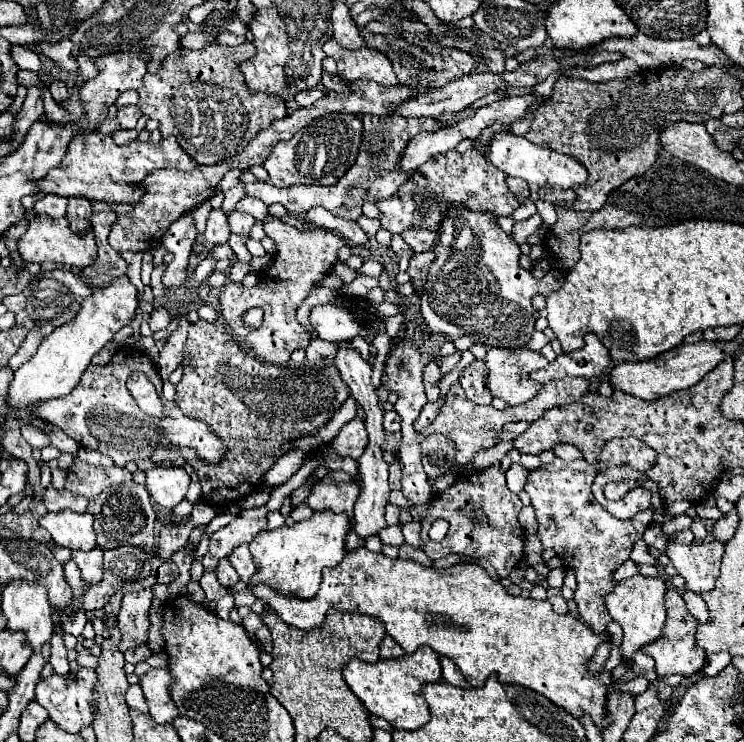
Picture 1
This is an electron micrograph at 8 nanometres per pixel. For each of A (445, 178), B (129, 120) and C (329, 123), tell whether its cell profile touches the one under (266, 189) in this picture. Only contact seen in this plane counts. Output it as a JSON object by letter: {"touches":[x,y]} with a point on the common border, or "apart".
{"A":{"touches":[396,191]},"B":"apart","C":{"touches":[340,178]}}

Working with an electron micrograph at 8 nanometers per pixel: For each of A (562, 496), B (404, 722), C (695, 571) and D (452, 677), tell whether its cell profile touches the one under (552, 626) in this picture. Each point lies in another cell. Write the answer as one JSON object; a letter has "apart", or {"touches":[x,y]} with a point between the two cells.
{"A":{"touches":[588,626]},"B":{"touches":[428,647]},"C":"apart","D":{"touches":[458,669]}}

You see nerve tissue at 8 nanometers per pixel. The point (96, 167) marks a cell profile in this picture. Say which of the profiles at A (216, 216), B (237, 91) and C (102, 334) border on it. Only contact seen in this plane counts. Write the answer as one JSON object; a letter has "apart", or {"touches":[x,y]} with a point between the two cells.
{"A":"apart","B":{"touches":[182,149]},"C":"apart"}

